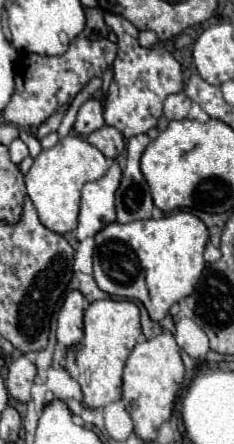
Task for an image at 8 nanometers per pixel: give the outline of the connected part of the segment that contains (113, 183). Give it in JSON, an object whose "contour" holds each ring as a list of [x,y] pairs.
{"contour":[[[113,162],[109,172],[95,180],[87,182],[81,190],[81,210],[77,220],[77,240],[95,236],[103,226],[115,222],[115,190],[119,188],[121,168]]]}

